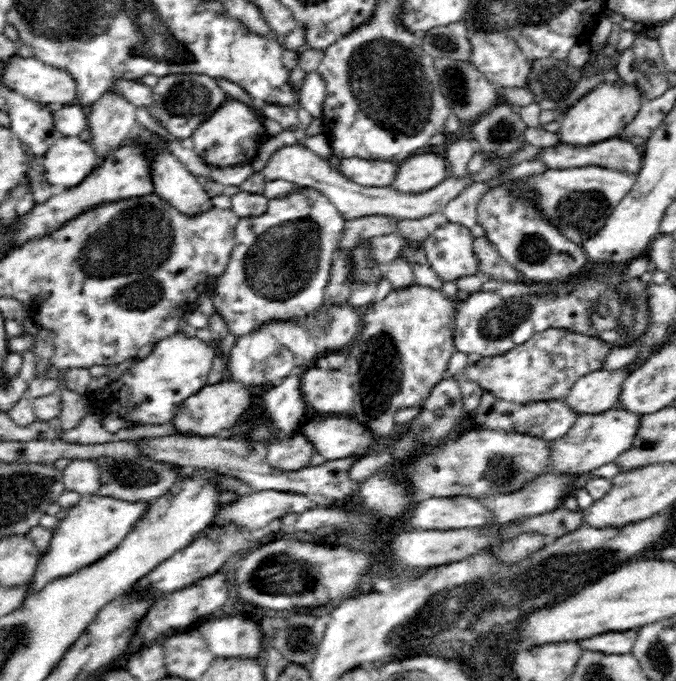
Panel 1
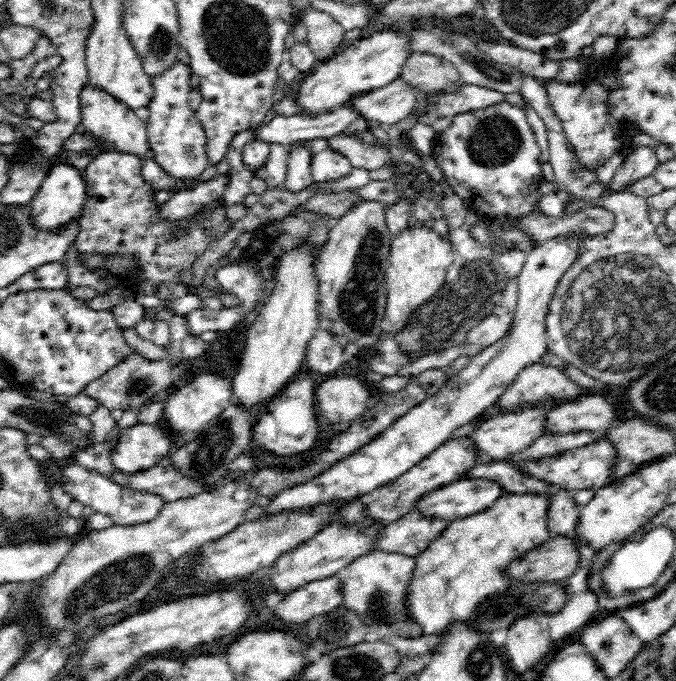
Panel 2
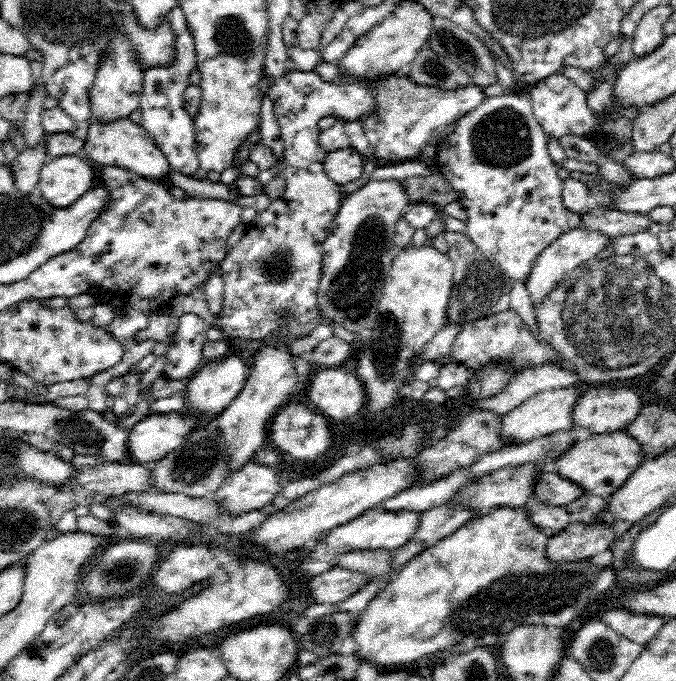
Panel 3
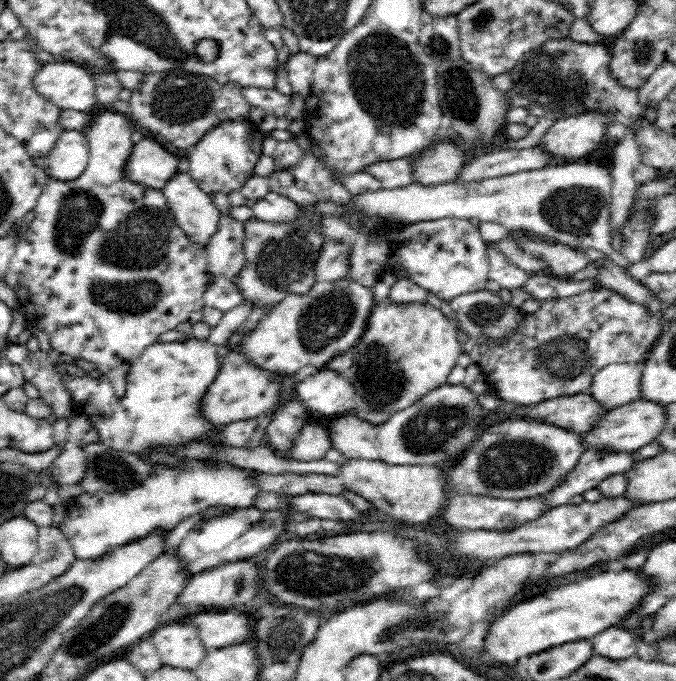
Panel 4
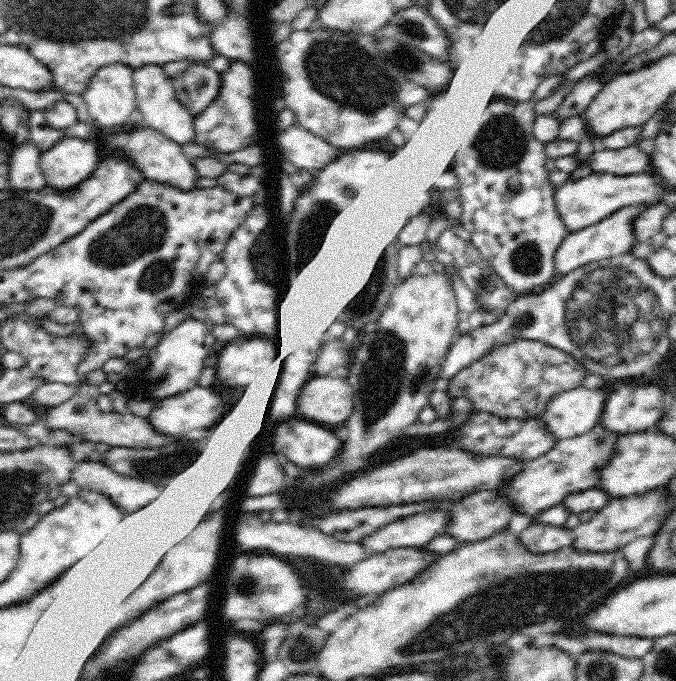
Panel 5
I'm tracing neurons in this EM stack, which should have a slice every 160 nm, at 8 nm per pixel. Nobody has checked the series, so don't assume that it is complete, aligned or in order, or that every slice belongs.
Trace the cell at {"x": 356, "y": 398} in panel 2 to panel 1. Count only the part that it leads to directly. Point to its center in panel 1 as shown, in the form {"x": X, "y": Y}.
{"x": 331, "y": 392}

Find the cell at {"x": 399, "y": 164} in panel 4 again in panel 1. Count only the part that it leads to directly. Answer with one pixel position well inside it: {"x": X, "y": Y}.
{"x": 370, "y": 173}

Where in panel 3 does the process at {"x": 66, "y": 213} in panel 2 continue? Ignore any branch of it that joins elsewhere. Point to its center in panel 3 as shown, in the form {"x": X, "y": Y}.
{"x": 65, "y": 180}

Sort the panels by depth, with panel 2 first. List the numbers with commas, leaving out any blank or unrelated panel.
2, 3, 5, 1, 4

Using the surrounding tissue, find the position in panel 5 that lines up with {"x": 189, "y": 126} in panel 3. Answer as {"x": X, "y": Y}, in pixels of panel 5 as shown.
{"x": 197, "y": 114}

